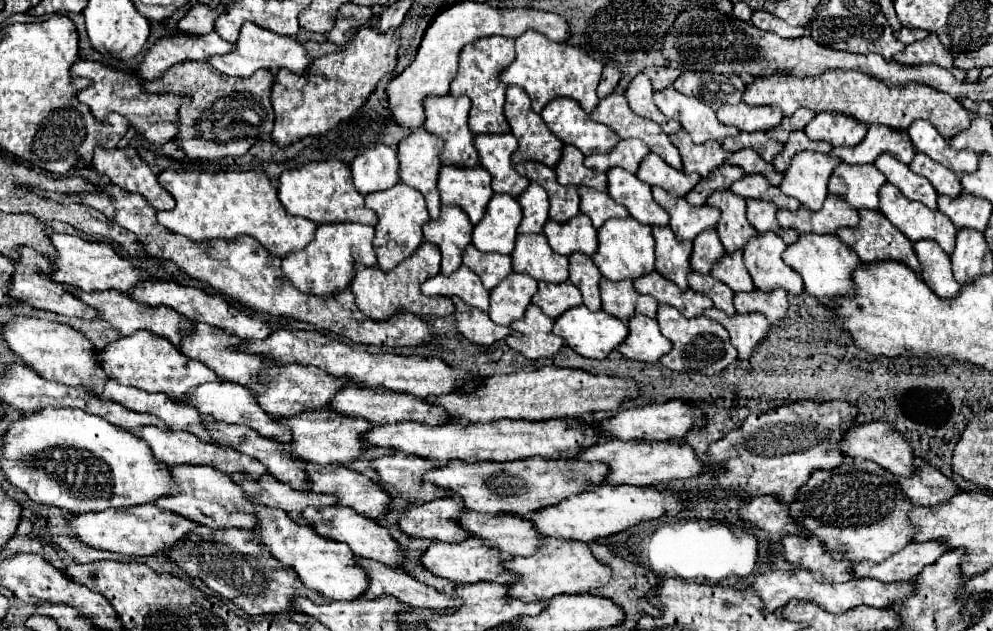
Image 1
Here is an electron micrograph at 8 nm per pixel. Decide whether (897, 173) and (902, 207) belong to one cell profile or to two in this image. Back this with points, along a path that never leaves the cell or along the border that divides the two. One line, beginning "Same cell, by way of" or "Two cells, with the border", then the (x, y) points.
Two cells, with the border (887, 183), (893, 184), (901, 192), (901, 195), (904, 195), (908, 200), (922, 202), (930, 210), (937, 209)

